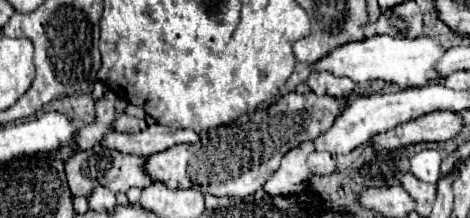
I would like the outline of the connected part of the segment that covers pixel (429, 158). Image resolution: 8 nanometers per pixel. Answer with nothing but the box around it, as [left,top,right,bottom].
[411,149,441,183]

